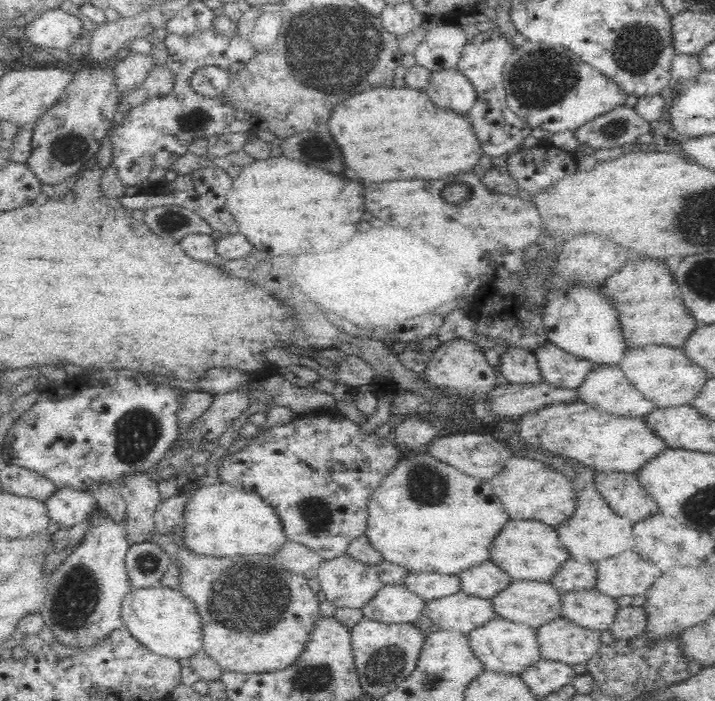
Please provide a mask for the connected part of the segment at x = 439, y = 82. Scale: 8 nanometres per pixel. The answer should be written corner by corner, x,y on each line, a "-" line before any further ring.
457,69
433,72
424,89
434,104
459,113
468,113
478,98
472,81

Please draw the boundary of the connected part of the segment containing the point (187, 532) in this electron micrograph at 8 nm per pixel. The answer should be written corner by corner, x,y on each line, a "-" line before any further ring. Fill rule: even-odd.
204,477
185,485
191,500
183,515
180,530
192,553
202,557
231,558
234,556
272,556
289,540
280,516
259,495
245,492
232,484

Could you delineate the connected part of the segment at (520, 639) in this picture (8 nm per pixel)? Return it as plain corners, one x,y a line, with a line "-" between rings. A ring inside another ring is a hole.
497,617
482,627
468,634
476,657
482,661
484,668
494,672
519,674
526,667
532,666
541,659
538,631
526,624
511,622

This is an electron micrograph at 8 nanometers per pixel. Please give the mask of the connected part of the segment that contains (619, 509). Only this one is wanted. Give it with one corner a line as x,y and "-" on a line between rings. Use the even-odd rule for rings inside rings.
600,472
595,478
597,490
604,494
612,510
620,516
630,518
632,522
661,513
656,500
646,491
636,474
638,473

